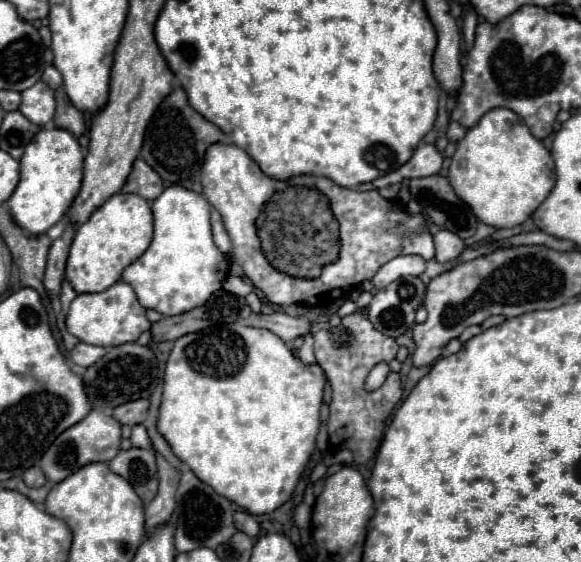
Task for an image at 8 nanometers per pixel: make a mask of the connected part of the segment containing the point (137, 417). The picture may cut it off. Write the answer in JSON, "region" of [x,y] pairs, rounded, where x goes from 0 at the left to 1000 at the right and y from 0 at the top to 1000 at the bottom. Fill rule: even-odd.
{"region":[[[236,710],[236,714],[222,714],[215,721],[205,721],[194,728],[194,742],[212,753],[212,756],[239,756],[250,749],[253,742],[253,728],[256,728],[256,714],[253,710]]]}

